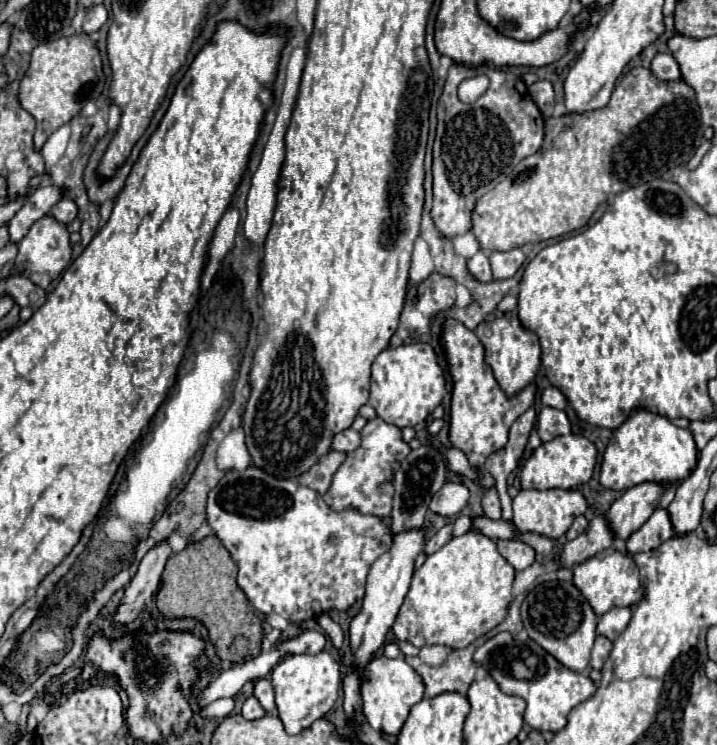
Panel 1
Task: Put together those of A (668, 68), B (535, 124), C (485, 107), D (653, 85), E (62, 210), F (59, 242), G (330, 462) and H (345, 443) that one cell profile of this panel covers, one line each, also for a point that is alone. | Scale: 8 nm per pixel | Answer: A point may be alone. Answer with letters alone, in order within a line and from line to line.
A
B C
D
E
F
G
H

